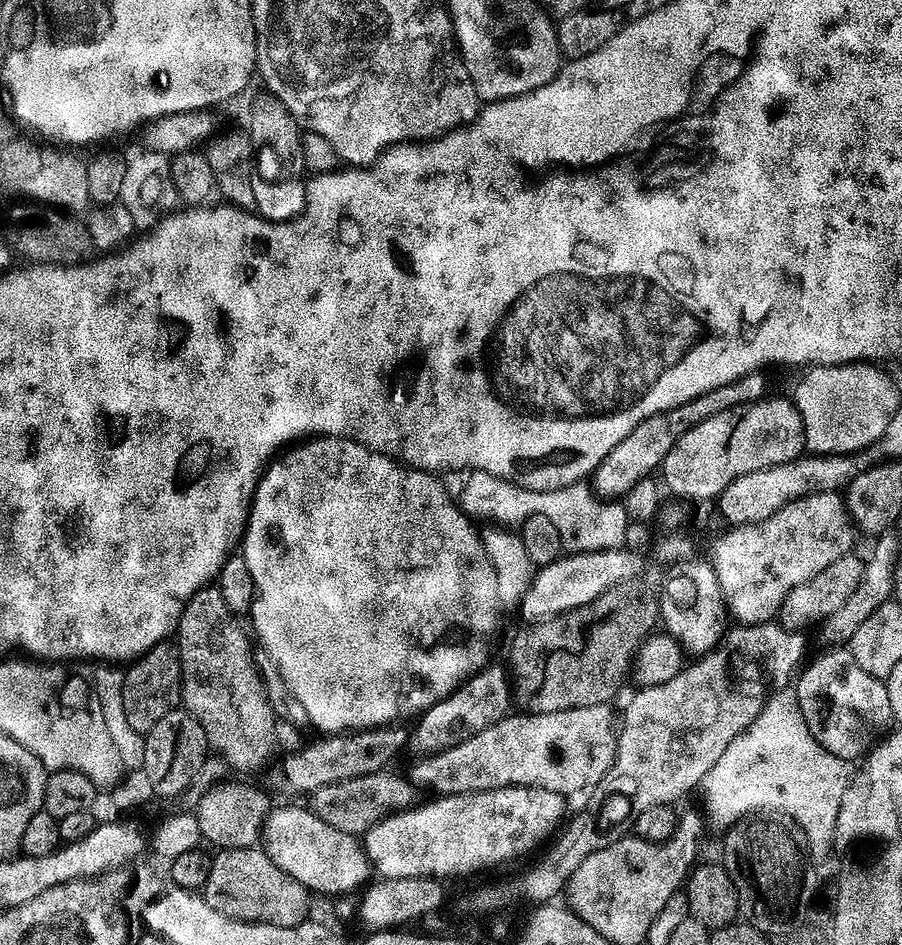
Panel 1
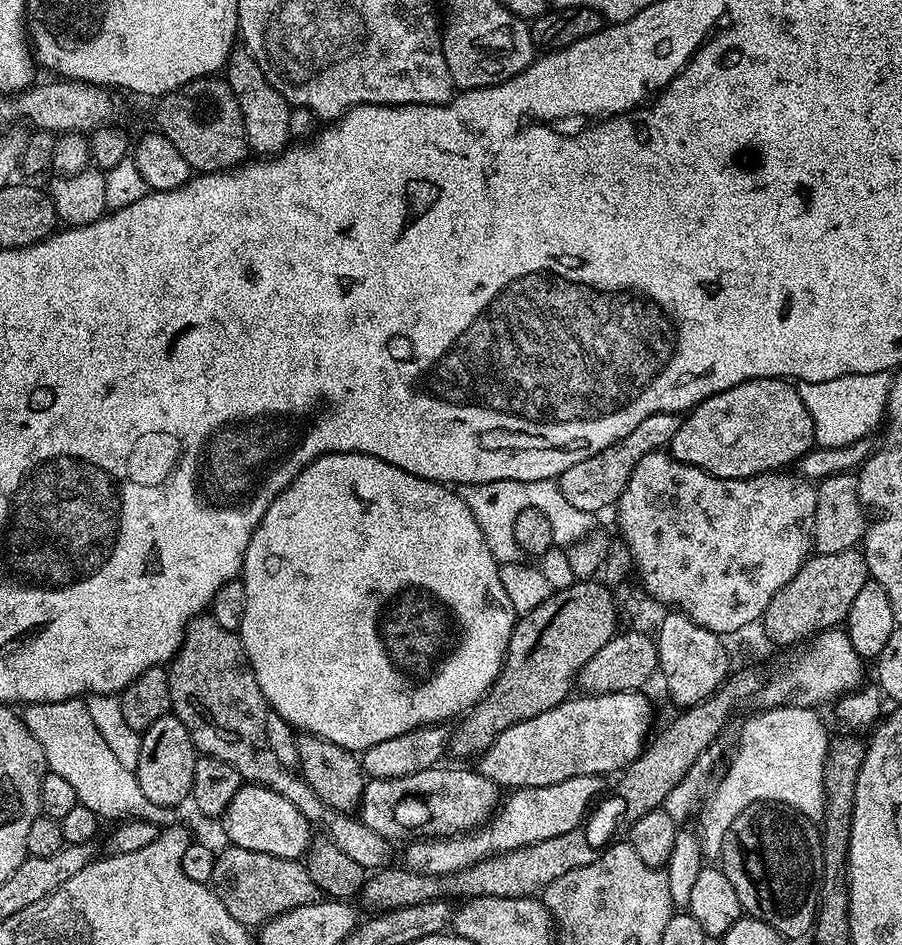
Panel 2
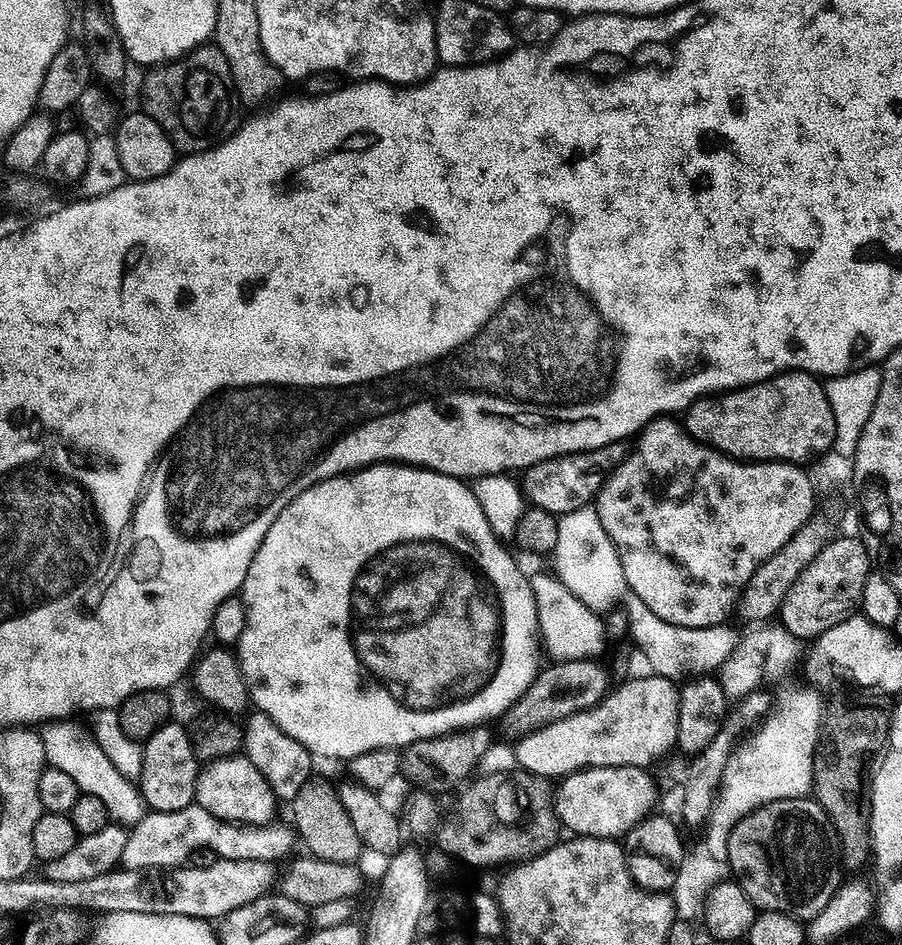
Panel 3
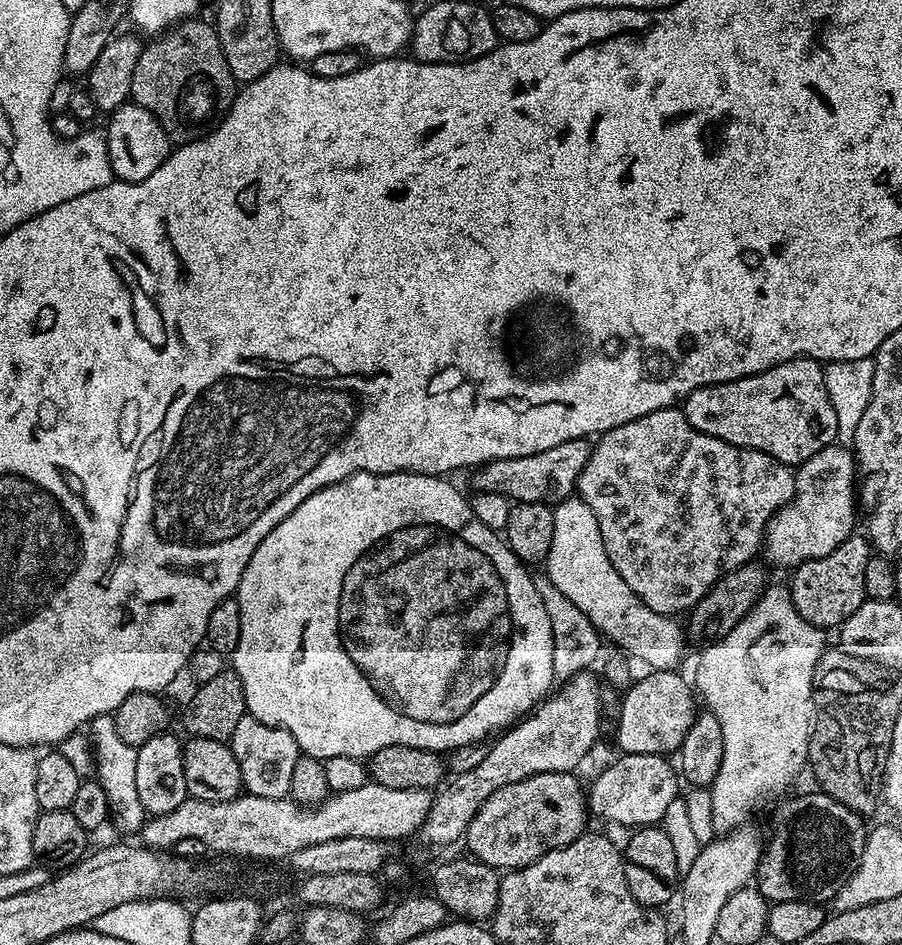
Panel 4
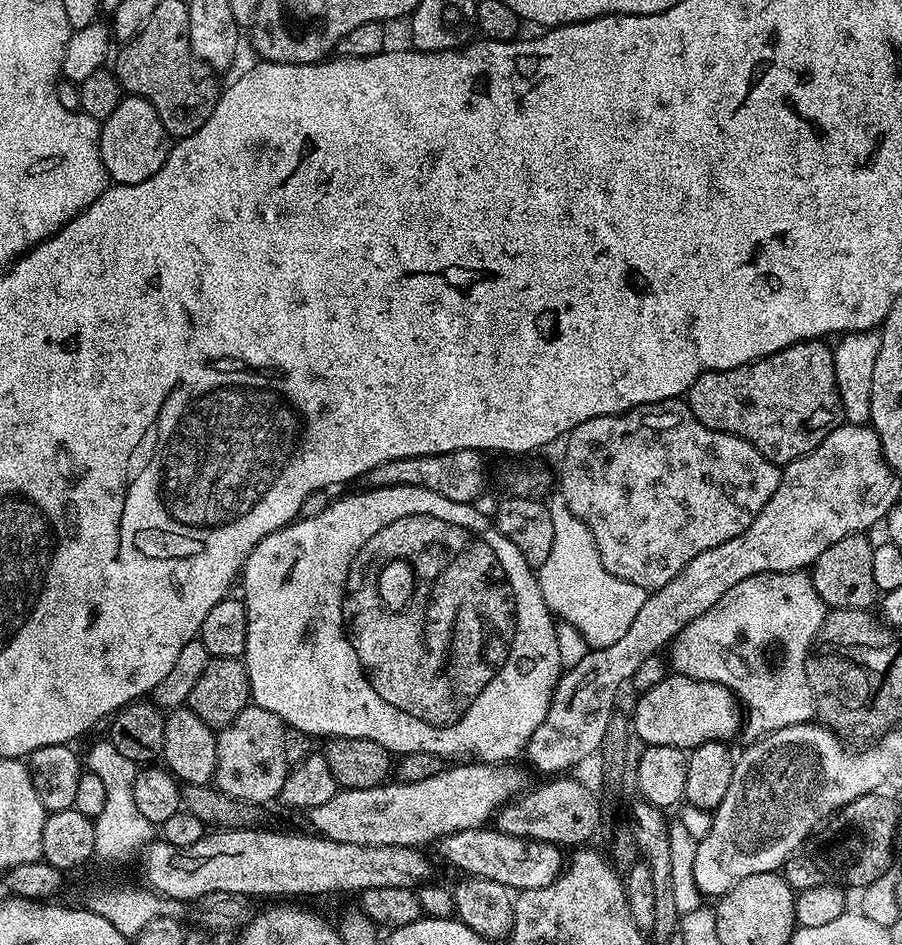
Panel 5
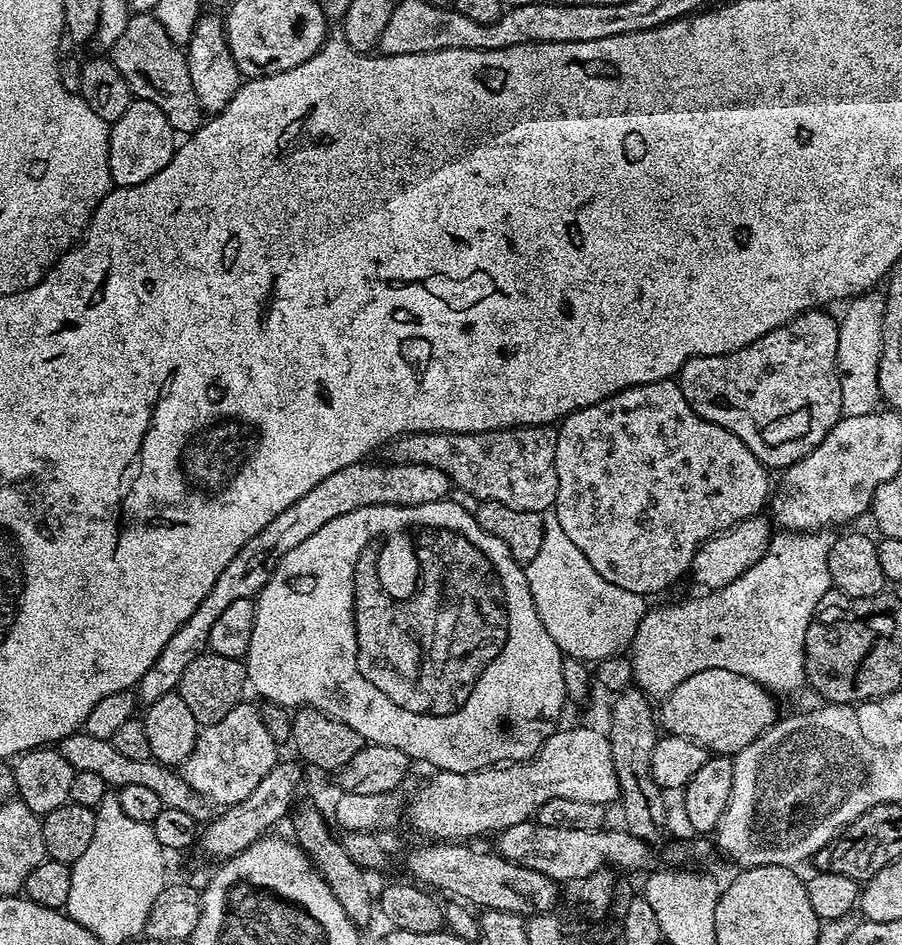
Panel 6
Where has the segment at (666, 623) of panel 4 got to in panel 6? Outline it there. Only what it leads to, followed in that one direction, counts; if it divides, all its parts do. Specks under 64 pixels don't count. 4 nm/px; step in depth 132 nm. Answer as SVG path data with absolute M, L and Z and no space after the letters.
M555 511L543 513L544 533L542 546L538 554L524 568L526 582L530 586L530 594L534 598L534 606L538 610L538 618L542 618L542 626L546 626L546 634L554 638L565 657L585 662L599 662L608 656L619 656L631 645L634 634L642 622L646 611L645 597L634 594L630 590L622 590L622 586L614 586L614 582L606 582L590 562L586 562L586 554L566 538L566 530L558 526Z

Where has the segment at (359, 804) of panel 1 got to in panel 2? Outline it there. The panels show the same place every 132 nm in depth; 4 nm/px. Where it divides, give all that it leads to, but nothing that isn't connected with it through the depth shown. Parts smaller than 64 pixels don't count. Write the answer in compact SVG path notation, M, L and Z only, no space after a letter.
M444 767L418 770L418 774L406 774L402 778L369 779L361 796L358 818L370 830L378 830L378 834L397 841L459 836L488 823L501 803L501 785L478 770Z

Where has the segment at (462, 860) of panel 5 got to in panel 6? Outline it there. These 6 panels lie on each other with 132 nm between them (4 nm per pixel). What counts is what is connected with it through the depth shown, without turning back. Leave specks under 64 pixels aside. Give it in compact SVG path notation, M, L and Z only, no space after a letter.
M532 820L518 822L518 826L510 826L499 833L498 851L500 855L506 857L510 862L521 864L530 870L536 870L538 874L546 874L551 880L563 882L563 880L573 880L579 882L599 868L644 868L648 870L653 867L652 848L653 845L647 840L636 837L634 833L627 830L621 832L608 832L609 830L562 830L558 826L542 826Z

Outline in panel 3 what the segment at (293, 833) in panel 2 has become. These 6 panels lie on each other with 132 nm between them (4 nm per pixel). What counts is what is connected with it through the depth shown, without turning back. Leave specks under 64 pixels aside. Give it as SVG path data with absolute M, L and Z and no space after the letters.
M243 754L227 756L222 760L215 760L201 767L196 778L196 799L202 810L214 814L214 818L228 820L232 824L268 826L277 818L276 807L278 801L266 778L258 774L258 766L250 762L250 758Z

